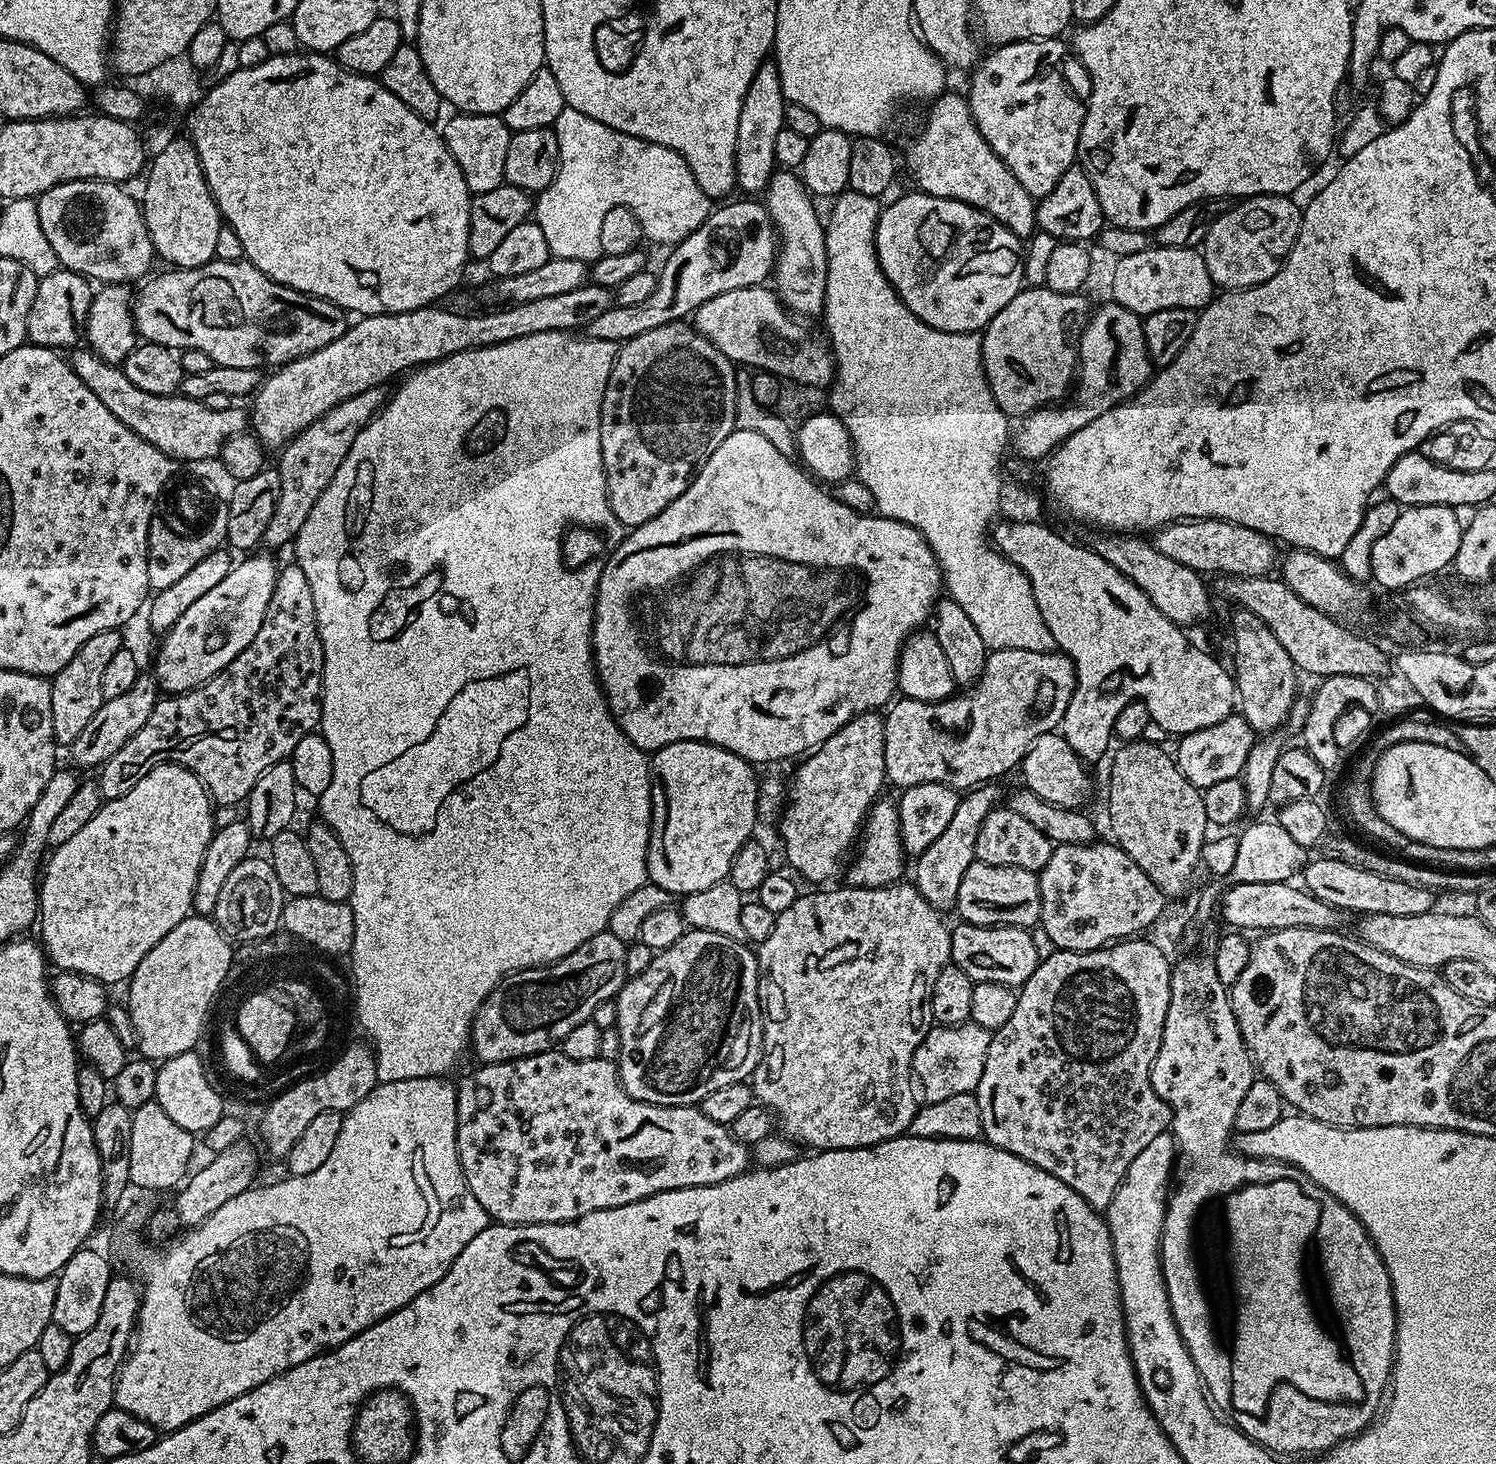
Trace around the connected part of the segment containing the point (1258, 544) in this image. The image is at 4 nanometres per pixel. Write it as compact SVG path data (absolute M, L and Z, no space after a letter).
M1178 520L1159 529L1154 543L1159 552L1166 554L1166 558L1174 558L1174 562L1182 562L1182 566L1190 566L1190 570L1201 574L1267 576L1273 571L1271 568L1278 564L1277 545L1269 537L1225 520Z

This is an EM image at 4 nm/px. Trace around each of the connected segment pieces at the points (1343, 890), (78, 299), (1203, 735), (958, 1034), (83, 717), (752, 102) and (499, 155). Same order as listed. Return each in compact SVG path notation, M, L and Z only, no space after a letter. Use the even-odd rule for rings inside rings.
M1323 858L1309 859L1302 869L1303 887L1324 903L1345 913L1355 914L1426 914L1433 911L1433 889L1422 886L1410 886L1406 882L1397 882L1394 878L1381 878L1378 874L1370 874L1367 870L1358 870L1354 866L1346 866L1346 862L1334 862Z
M57 270L39 277L34 302L30 302L30 314L26 314L27 343L57 350L79 345L88 322L93 295L94 288L88 277L76 272Z
M1240 714L1228 716L1214 726L1206 726L1202 730L1187 732L1179 737L1180 744L1174 751L1174 759L1180 767L1182 775L1198 789L1214 786L1214 782L1226 782L1226 778L1237 778L1246 766L1247 755L1253 744L1257 741L1254 732Z
M973 1022L929 1027L912 1059L912 1074L923 1103L933 1104L954 1098L954 1094L975 1092L982 1070L986 1070L986 1050L990 1050L991 1041L992 1032Z
M116 630L94 634L94 638L82 642L74 658L51 679L52 734L57 745L69 746L73 743L84 727L89 725L90 718L104 704L102 674L106 671L110 658L114 658L114 654L118 654L122 646L120 635Z
M765 62L760 65L750 82L750 90L746 90L746 98L742 98L742 115L738 118L738 142L736 143L736 188L744 194L760 194L767 188L772 173L777 171L775 147L778 134L786 126L784 122L784 109L786 101L780 74L775 63Z
M452 114L442 124L442 135L454 162L462 170L462 178L466 178L468 191L475 194L494 190L499 184L505 183L506 150L510 146L512 129L506 126L503 115L497 114Z

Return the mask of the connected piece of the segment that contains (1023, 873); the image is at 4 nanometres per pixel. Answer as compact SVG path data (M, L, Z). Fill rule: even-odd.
M975 860L966 869L956 899L956 912L968 924L1029 927L1039 921L1039 877L1021 867L990 866Z

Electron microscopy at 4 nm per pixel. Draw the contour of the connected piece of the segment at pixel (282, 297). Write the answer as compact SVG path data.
M213 258L210 263L197 268L164 271L168 272L161 276L153 275L143 285L145 288L135 293L132 320L136 323L137 333L149 344L161 344L173 350L202 350L202 354L212 359L213 365L220 365L224 370L232 367L275 370L282 364L314 354L314 350L322 350L322 346L330 346L330 342L342 338L350 326L343 308L317 296L307 296L304 292L287 288L285 284L276 284L270 277L262 278L262 270L248 263L247 259Z

